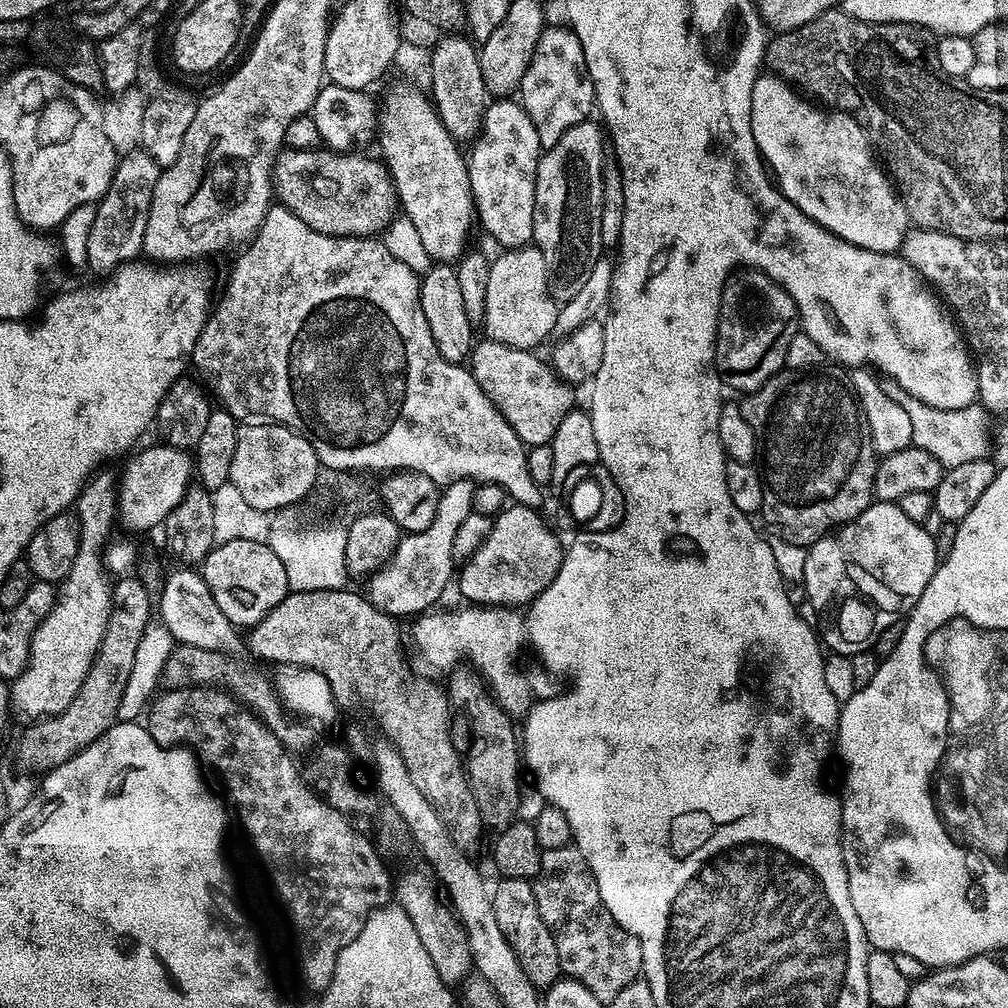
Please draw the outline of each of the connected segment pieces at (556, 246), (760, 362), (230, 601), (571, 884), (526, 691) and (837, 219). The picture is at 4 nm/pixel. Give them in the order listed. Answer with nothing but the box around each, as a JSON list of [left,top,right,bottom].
[[534,119,606,300],[716,270,797,394],[202,538,289,626],[531,846,642,1002],[416,606,534,718],[750,74,910,253]]

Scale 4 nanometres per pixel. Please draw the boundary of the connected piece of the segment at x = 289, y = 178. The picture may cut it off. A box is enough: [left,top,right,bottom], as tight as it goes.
[273,148,400,238]

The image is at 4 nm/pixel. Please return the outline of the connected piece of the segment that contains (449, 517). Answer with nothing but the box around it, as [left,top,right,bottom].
[366,479,476,618]

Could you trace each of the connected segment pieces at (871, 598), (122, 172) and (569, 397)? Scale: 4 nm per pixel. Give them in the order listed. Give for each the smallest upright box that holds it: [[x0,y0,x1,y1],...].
[[802,500,938,657],[86,151,162,273],[470,339,576,445]]

